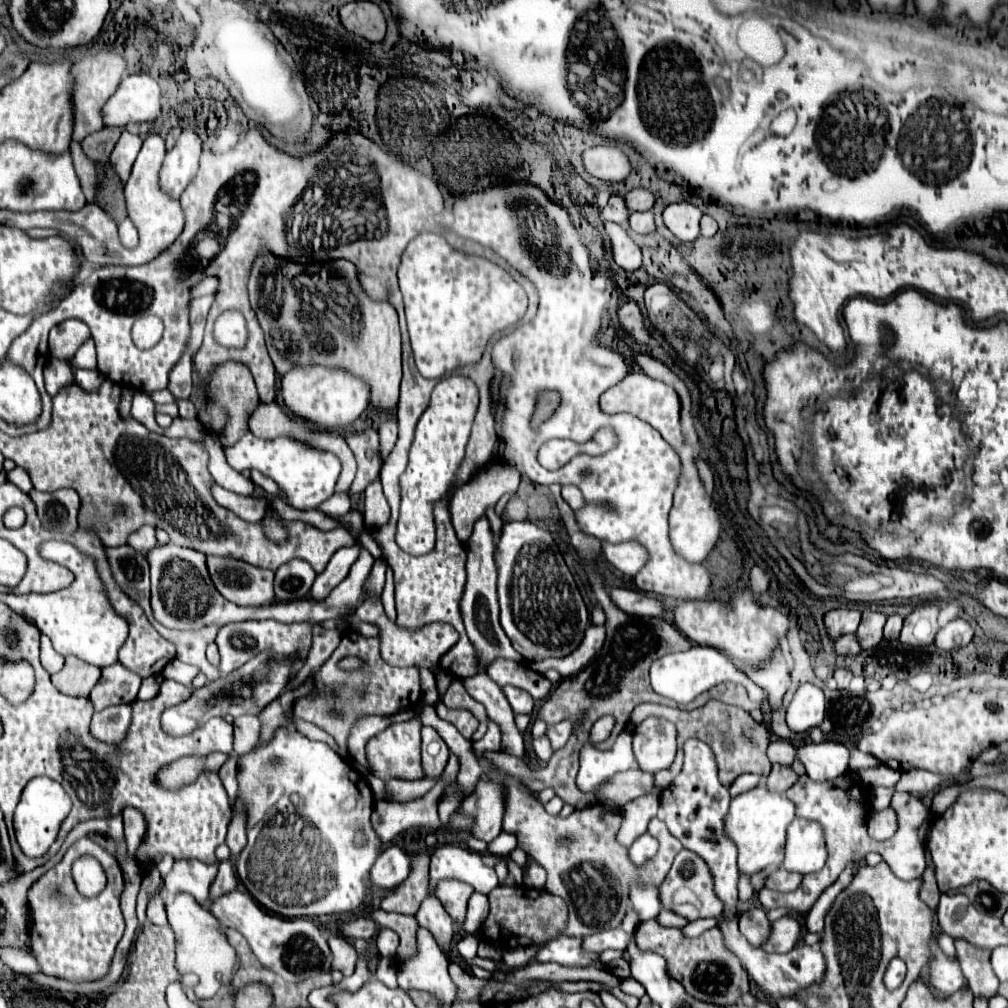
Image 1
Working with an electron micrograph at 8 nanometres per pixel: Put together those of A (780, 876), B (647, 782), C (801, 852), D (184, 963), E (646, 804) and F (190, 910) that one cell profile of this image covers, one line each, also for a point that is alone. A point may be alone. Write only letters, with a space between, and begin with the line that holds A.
A
B
C
D F
E

